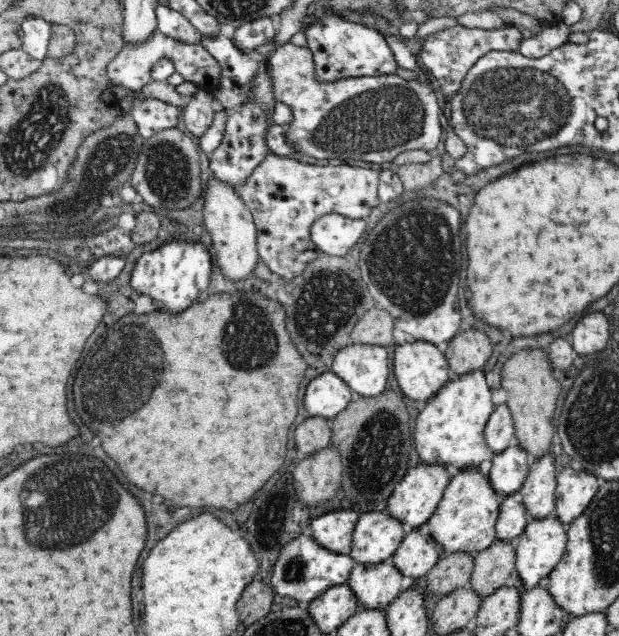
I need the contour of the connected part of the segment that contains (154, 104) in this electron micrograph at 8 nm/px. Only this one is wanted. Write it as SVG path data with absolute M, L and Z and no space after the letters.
M112 81L109 82L111 90L117 98L133 98L133 109L126 113L135 120L137 130L146 139L153 137L161 129L171 129L177 127L181 111L174 105L169 105L158 99L141 99L136 101L137 92L127 90L127 88L117 88Z

